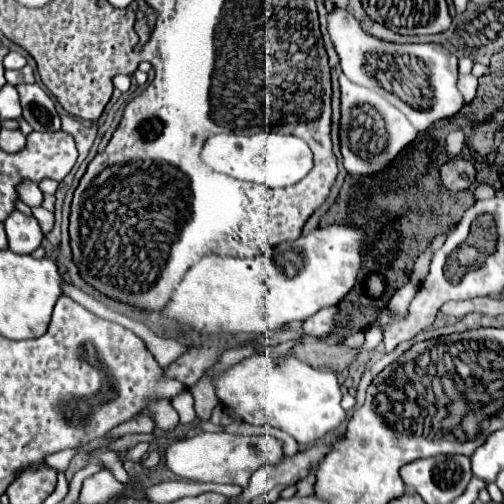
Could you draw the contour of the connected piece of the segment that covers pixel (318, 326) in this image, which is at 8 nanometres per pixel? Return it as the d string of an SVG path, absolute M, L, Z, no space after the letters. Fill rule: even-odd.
M327 307L327 309L317 311L315 315L311 315L309 319L303 321L303 331L311 337L323 337L323 335L331 333L335 327L335 321L333 321L335 313L337 313L337 307Z

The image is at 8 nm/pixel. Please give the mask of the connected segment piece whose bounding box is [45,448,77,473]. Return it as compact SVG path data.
M73 448L65 449L65 451L59 451L59 453L49 455L49 457L45 459L45 463L49 463L49 467L55 467L55 471L57 471L57 473L61 473L61 471L67 471L69 461L75 457L75 453L77 453L77 449Z

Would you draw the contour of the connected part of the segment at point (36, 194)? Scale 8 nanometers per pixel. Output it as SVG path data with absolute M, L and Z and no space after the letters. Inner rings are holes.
M23 179L19 185L17 185L17 195L19 199L29 205L29 207L39 207L43 203L43 193L39 189L39 183L31 181L31 179Z

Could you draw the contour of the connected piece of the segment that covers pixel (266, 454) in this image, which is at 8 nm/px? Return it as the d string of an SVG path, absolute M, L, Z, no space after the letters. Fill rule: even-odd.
M199 433L177 441L165 449L167 467L189 481L233 483L247 487L249 477L263 465L279 465L283 461L283 443L269 435L231 435L231 433Z

